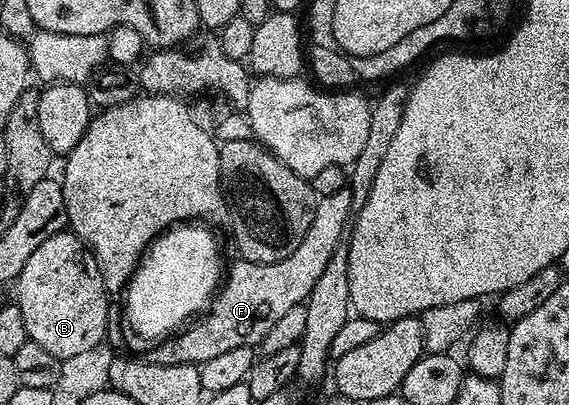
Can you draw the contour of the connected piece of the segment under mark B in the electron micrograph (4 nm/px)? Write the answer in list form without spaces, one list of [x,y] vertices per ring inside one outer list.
[[[67,229],[56,233],[48,237],[44,245],[37,246],[32,252],[32,257],[24,261],[24,269],[16,280],[17,287],[16,302],[20,313],[24,313],[27,340],[48,349],[48,353],[52,353],[56,358],[64,360],[75,356],[76,353],[87,352],[107,338],[106,326],[112,303],[106,300],[108,292],[93,253],[73,231]]]

